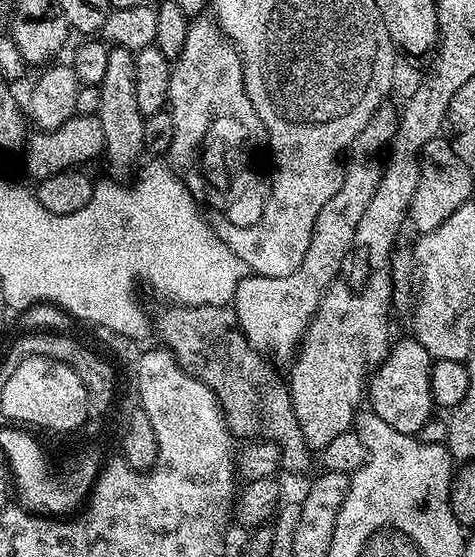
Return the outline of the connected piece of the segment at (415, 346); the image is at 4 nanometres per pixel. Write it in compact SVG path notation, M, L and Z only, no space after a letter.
M406 337L392 344L388 357L382 361L367 385L367 403L371 410L391 428L403 434L416 436L429 423L435 412L432 397L432 369L434 358L419 345L419 341Z

